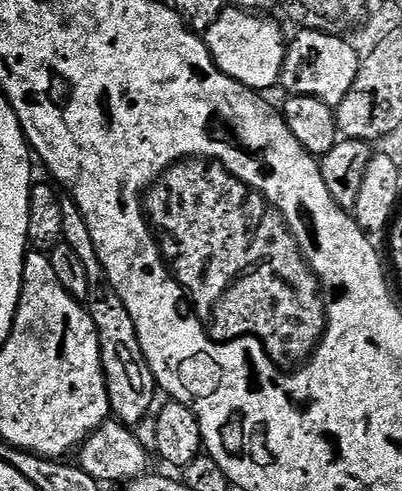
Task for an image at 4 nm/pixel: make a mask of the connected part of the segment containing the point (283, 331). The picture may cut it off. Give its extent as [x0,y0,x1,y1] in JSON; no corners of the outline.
[143,157,327,369]

